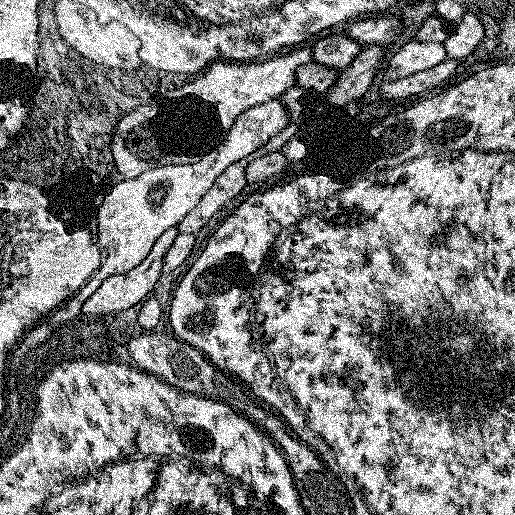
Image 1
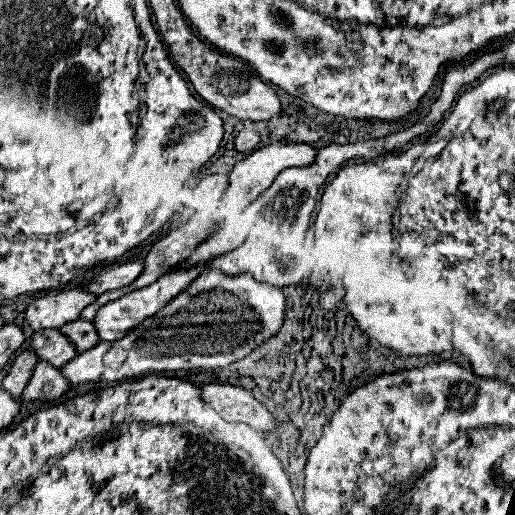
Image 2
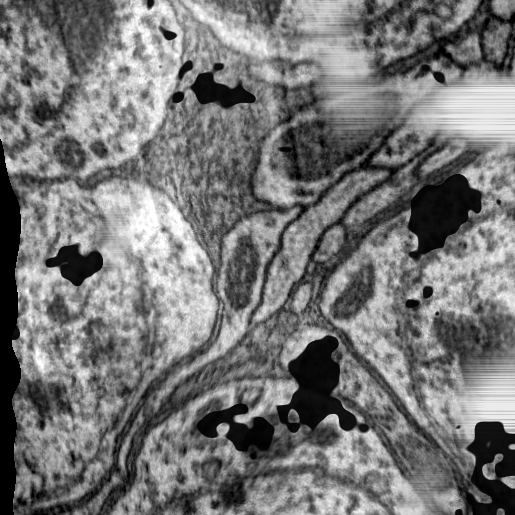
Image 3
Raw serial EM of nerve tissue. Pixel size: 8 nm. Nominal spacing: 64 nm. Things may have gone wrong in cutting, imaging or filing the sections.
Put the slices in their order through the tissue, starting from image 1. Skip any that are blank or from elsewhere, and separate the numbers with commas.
1, 2, 3

